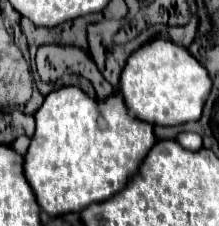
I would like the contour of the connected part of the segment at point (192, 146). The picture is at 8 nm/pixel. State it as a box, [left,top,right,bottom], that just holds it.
[176,132,202,150]

